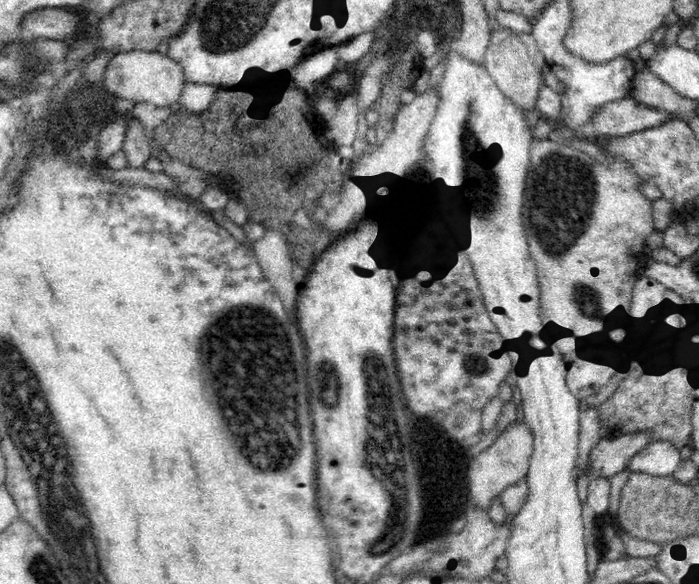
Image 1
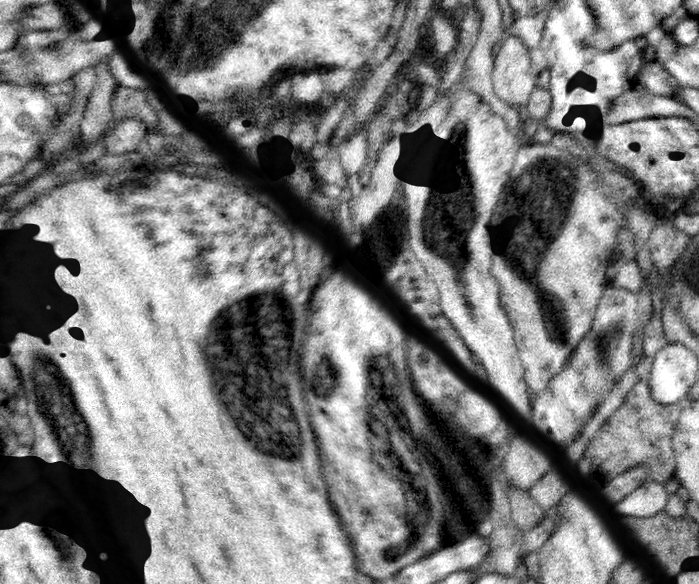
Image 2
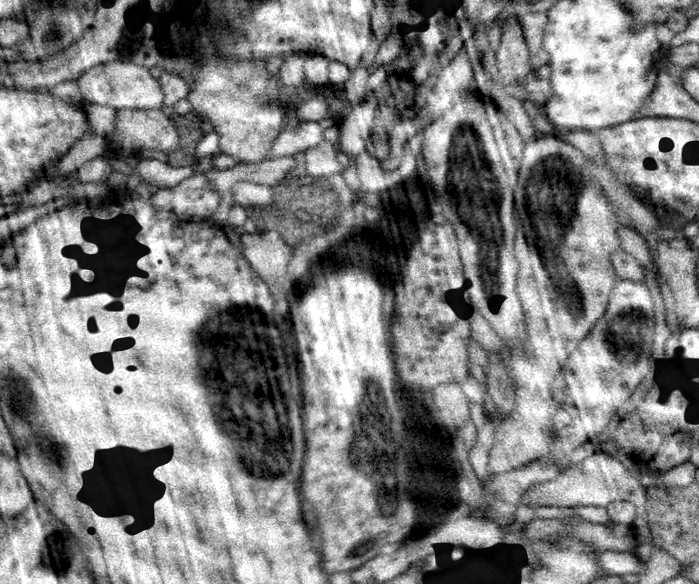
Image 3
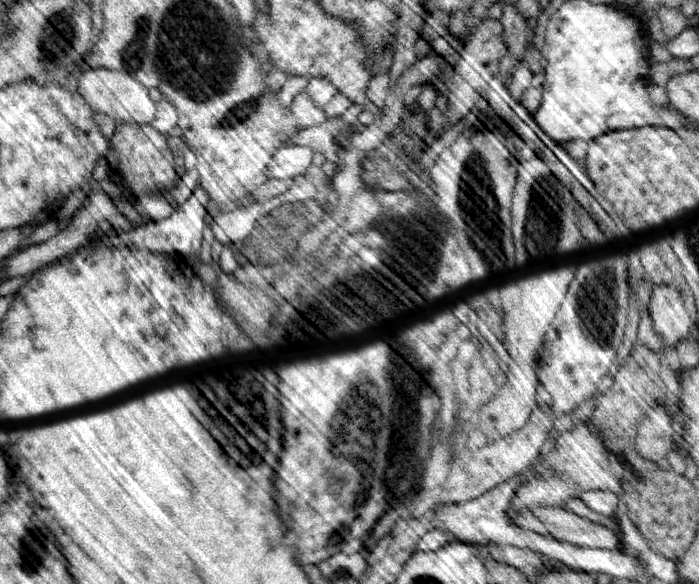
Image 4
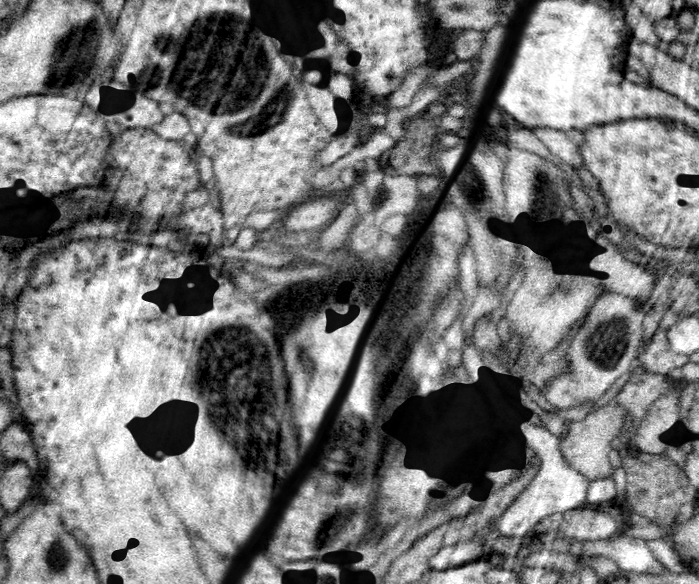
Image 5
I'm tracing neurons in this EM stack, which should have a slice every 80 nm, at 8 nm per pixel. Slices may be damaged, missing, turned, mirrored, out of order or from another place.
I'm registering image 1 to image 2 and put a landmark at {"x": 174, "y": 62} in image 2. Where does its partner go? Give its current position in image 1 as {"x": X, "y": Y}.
{"x": 197, "y": 39}

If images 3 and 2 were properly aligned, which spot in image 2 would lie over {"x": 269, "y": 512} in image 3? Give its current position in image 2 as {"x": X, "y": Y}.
{"x": 286, "y": 497}

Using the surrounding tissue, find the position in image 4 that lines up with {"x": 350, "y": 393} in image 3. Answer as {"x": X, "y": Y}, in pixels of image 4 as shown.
{"x": 336, "y": 371}

